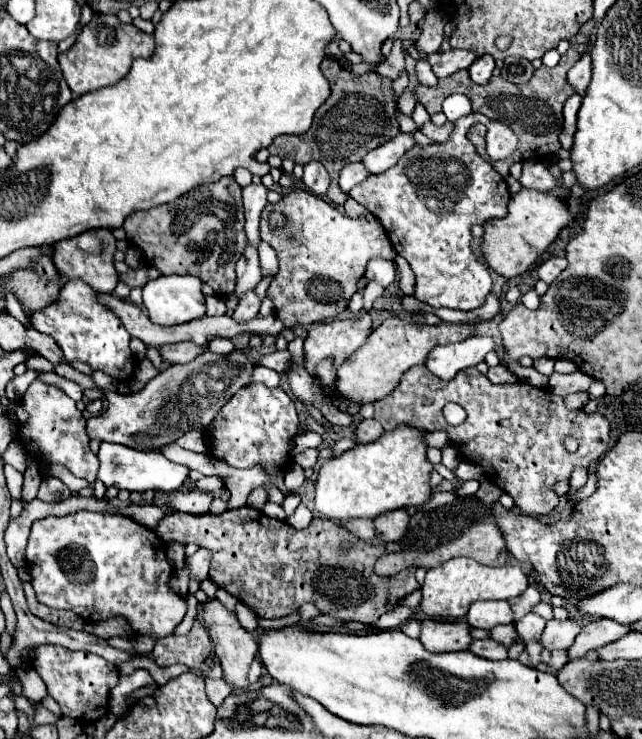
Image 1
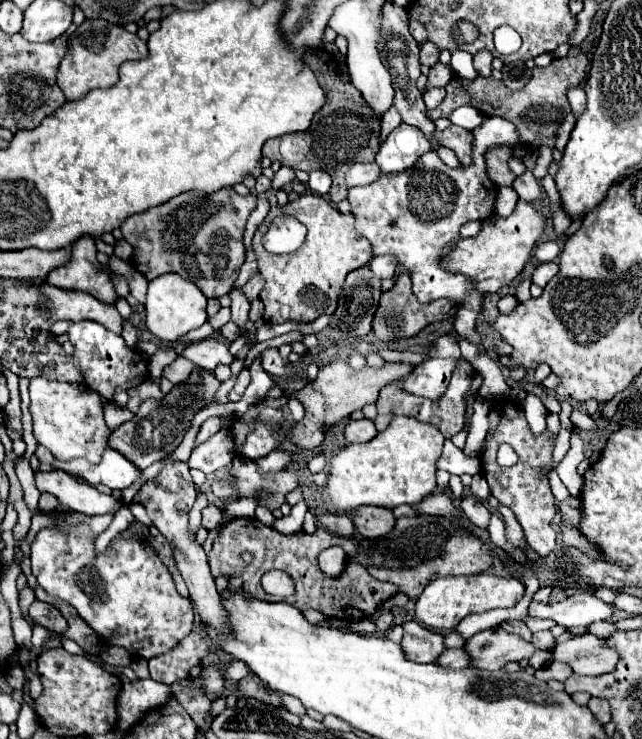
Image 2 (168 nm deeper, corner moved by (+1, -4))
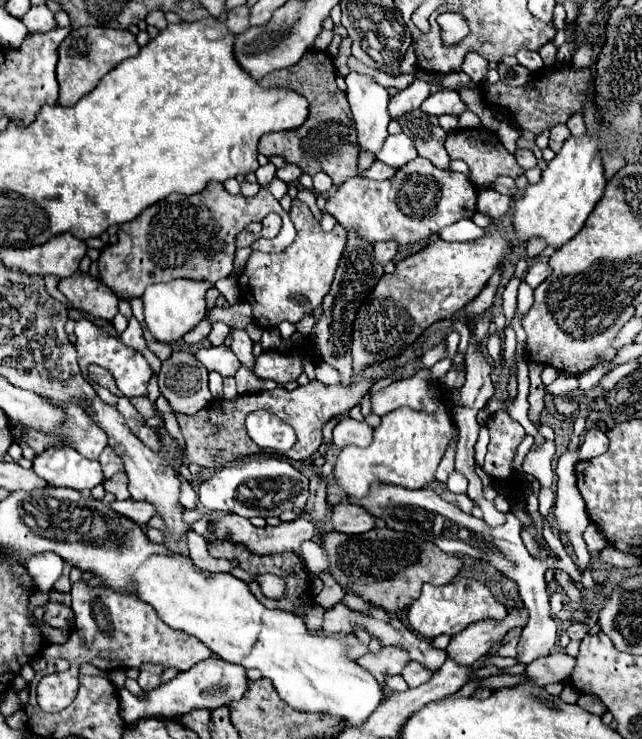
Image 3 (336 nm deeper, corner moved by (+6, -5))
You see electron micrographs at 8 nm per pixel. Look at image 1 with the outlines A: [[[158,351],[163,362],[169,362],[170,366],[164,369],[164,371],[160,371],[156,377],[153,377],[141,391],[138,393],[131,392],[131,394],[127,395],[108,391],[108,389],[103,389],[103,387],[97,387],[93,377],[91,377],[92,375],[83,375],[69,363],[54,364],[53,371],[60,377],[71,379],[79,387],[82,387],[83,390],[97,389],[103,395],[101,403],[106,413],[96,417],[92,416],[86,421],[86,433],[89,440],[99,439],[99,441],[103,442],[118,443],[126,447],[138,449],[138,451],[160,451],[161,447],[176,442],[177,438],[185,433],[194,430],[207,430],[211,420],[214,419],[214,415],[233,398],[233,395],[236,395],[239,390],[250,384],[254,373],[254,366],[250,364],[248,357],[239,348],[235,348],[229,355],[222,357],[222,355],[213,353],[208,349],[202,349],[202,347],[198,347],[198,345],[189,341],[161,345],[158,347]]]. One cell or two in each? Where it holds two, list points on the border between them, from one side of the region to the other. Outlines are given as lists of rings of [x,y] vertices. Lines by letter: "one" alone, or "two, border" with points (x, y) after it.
A: two, border (205, 350), (188, 362), (170, 364)

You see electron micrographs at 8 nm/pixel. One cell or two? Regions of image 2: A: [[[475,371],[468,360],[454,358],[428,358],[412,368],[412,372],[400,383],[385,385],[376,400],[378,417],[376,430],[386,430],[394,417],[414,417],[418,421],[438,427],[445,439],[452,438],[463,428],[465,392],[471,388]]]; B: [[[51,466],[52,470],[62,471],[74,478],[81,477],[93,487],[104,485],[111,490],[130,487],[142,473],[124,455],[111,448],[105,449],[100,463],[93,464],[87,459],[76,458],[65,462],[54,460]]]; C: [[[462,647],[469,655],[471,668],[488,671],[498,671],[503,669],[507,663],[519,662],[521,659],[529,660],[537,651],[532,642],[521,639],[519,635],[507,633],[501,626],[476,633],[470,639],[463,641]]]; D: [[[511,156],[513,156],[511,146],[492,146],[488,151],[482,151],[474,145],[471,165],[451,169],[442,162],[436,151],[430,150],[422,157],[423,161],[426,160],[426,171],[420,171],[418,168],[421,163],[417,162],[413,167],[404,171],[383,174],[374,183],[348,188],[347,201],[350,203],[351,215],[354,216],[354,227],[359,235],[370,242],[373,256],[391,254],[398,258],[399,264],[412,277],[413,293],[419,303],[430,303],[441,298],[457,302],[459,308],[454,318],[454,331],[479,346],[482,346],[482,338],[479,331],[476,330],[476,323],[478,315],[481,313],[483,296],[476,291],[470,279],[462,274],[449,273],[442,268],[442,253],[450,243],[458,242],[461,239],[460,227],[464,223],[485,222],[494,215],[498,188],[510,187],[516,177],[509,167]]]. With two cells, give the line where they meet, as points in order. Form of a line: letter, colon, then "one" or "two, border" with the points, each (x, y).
A: two, border (460, 359), (450, 375), (446, 389), (438, 399), (407, 393), (400, 387), (400, 383)
B: one
C: one
D: two, border (486, 151), (484, 153), (486, 175), (499, 186)

